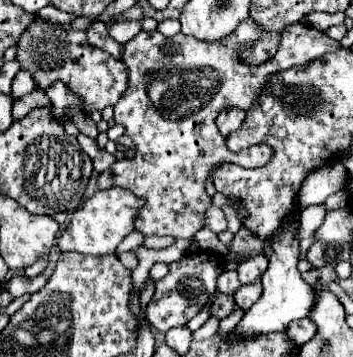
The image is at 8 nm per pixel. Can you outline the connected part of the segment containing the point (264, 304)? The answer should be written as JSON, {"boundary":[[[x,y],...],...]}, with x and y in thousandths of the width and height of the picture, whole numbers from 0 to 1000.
{"boundary":[[[816,616],[793,650],[782,650],[765,672],[748,678],[748,717],[759,723],[759,751],[742,768],[742,801],[748,818],[737,840],[691,880],[691,891],[674,902],[674,913],[652,930],[657,952],[703,947],[703,941],[737,941],[737,936],[765,936],[765,930],[810,930],[816,908],[833,896],[873,891],[884,863],[895,857],[895,829],[901,818],[867,796],[839,751],[844,739],[844,689],[850,689],[850,661],[844,661],[844,627],[833,616]]]}

